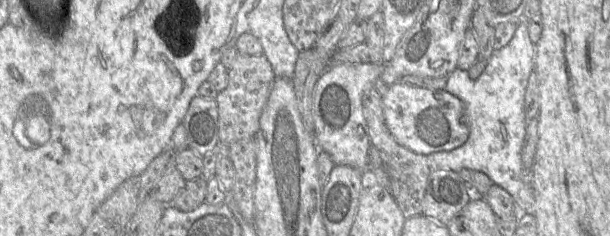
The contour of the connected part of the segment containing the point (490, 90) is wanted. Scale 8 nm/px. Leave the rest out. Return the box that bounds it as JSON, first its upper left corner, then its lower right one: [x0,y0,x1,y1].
[426,19,536,214]

